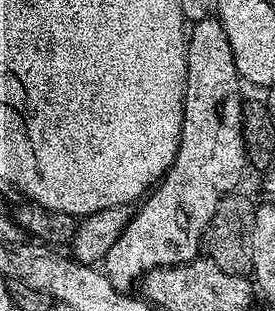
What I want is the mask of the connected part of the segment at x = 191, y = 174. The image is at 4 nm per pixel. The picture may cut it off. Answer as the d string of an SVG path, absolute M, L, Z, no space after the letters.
M212 16L194 23L187 36L187 83L177 156L103 258L101 269L113 288L130 291L135 281L136 285L153 270L200 257L203 231L217 204L226 197L223 190L239 178L239 162L243 162L243 149L239 150L239 98L235 98L240 86L233 51L219 19Z

